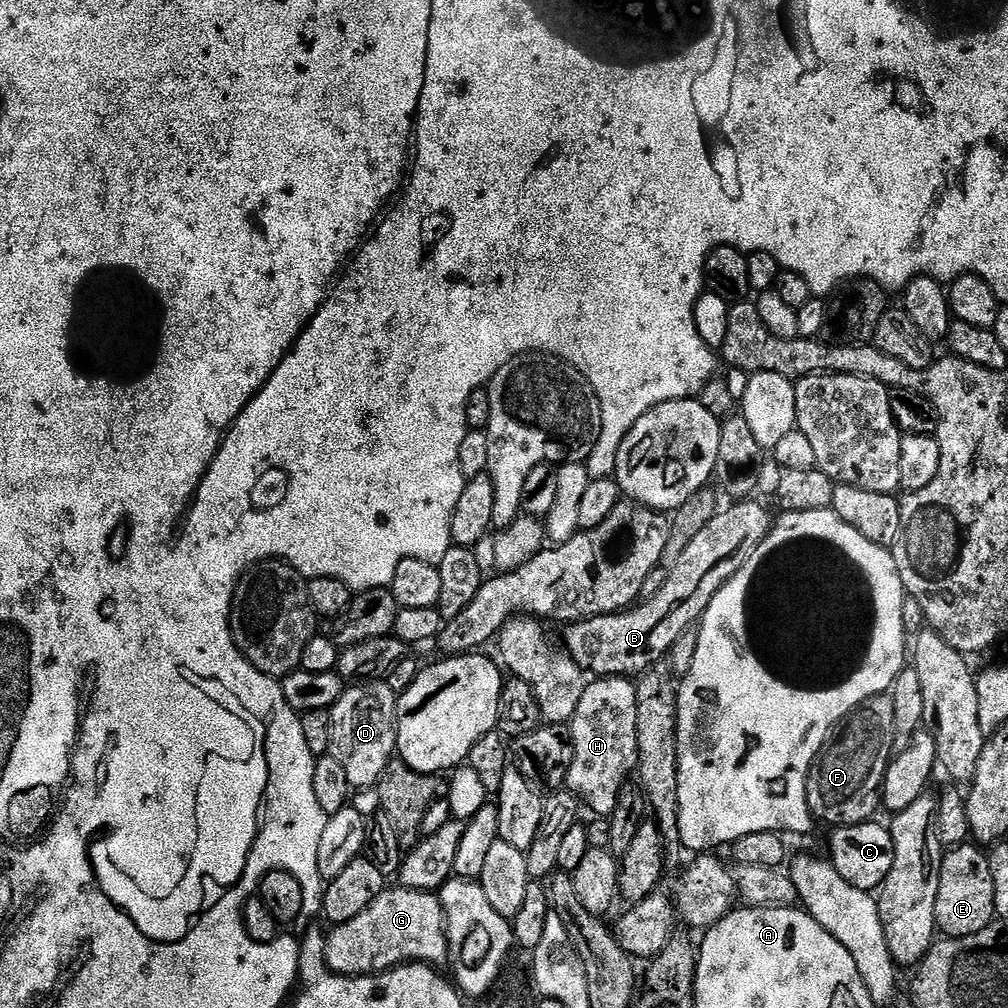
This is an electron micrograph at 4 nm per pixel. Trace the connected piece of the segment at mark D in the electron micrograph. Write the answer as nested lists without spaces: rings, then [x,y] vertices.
[[[368,680],[364,684],[345,687],[333,706],[334,718],[328,755],[344,767],[353,789],[376,788],[386,766],[397,755],[396,705],[398,694],[384,680]]]

